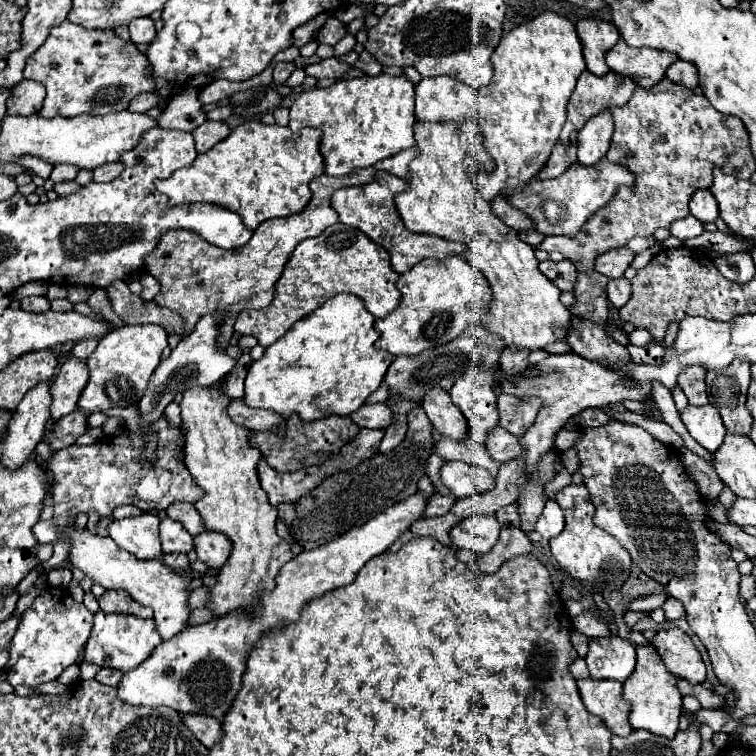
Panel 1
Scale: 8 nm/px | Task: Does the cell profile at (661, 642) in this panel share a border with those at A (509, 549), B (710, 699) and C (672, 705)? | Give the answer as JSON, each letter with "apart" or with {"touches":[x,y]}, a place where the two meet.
{"A":"apart","B":{"touches":[688,680]},"C":{"touches":[662,660]}}

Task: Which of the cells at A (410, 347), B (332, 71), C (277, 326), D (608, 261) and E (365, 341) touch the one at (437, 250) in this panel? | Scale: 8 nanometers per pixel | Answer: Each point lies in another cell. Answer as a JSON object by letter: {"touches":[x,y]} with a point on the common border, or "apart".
{"A":{"touches":[432,258]},"B":"apart","C":{"touches":[374,243]},"D":"apart","E":"apart"}

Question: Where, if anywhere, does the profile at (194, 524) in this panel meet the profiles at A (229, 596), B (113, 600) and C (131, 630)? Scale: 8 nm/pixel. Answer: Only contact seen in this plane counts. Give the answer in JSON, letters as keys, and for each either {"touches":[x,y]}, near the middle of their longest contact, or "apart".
{"A":{"touches":[200,515]},"B":"apart","C":"apart"}

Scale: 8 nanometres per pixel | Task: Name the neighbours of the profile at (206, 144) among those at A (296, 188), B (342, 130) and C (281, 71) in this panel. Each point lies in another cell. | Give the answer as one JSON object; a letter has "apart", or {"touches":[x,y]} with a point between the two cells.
{"A":{"touches":[215,143]},"B":"apart","C":"apart"}

